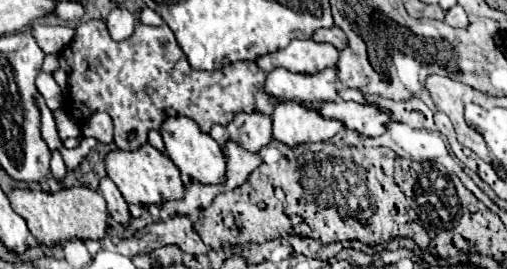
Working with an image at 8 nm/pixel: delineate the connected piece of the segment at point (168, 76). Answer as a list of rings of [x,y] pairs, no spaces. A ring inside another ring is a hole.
[[[91,20],[75,28],[75,36],[71,44],[61,50],[61,56],[69,66],[63,108],[67,112],[77,108],[83,114],[79,126],[83,126],[91,114],[105,110],[113,120],[115,146],[119,150],[139,150],[147,144],[149,130],[159,130],[167,116],[187,116],[199,124],[201,132],[209,132],[215,124],[227,126],[235,114],[261,112],[271,116],[277,106],[273,96],[263,90],[265,76],[255,62],[233,62],[213,72],[193,70],[167,24],[157,28],[137,24],[129,40],[115,42],[105,22]],[[131,130],[137,130],[133,142],[127,140],[127,132]]]

